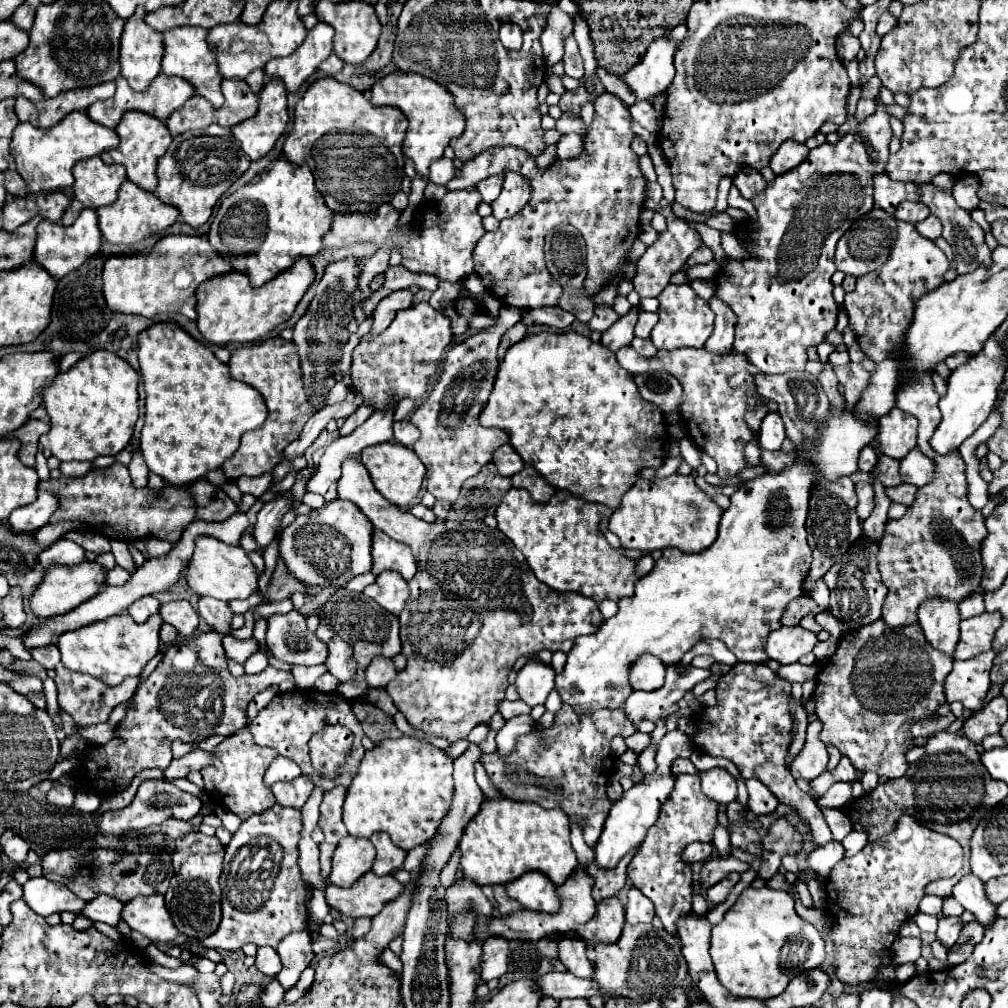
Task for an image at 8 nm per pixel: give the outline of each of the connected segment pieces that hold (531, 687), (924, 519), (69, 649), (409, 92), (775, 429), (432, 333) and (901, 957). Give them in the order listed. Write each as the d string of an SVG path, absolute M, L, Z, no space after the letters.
M528 662L516 678L516 688L520 692L520 700L528 702L528 706L544 704L548 694L554 690L554 668L544 662Z
M958 452L948 454L948 458L930 454L930 458L936 462L936 482L918 488L914 508L908 508L898 520L888 520L880 540L878 568L882 582L888 586L882 620L888 626L918 622L916 610L922 600L944 596L952 602L960 602L968 594L980 592L980 542L986 534L986 526L982 514L968 502L964 460Z
M120 614L116 618L106 618L104 622L94 622L92 626L82 626L80 630L72 630L58 638L58 648L62 654L62 664L74 672L90 674L100 678L108 686L118 686L126 678L134 678L142 672L146 662L158 654L160 648L160 626L162 616L154 614L146 622L136 624L128 614Z
M392 72L374 84L370 94L372 104L396 106L408 118L408 130L402 142L402 152L414 162L416 172L424 180L428 180L430 164L442 158L448 142L464 132L464 116L454 106L448 90L444 90L444 86L440 86L438 82L432 82L416 72Z
M770 412L760 426L760 446L766 450L778 450L784 442L784 422L778 412Z
M418 302L408 310L398 310L392 324L382 334L366 334L352 352L352 388L360 394L368 394L366 406L374 410L386 410L388 400L424 398L428 390L428 378L438 370L438 362L452 344L450 322L444 314L436 312L428 302Z
M896 938L890 952L894 964L916 962L920 958L920 938Z

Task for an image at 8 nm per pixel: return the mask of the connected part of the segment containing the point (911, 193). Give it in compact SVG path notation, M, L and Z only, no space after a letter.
M876 174L874 176L874 202L888 210L894 212L896 206L904 200L918 202L918 188L912 182L896 182L888 178L888 174Z

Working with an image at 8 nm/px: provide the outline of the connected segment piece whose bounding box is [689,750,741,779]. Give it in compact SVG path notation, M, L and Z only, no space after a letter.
M697 750L690 756L690 761L699 771L707 771L715 767L723 767L727 769L736 779L741 777L738 768L730 760L722 757L711 757Z

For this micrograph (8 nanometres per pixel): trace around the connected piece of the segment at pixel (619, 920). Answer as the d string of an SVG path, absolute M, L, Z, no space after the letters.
M614 896L608 900L602 900L596 906L596 914L592 920L588 920L582 926L582 932L578 928L578 934L584 940L590 942L604 942L604 944L614 944L620 938L624 926L624 906L622 902Z

